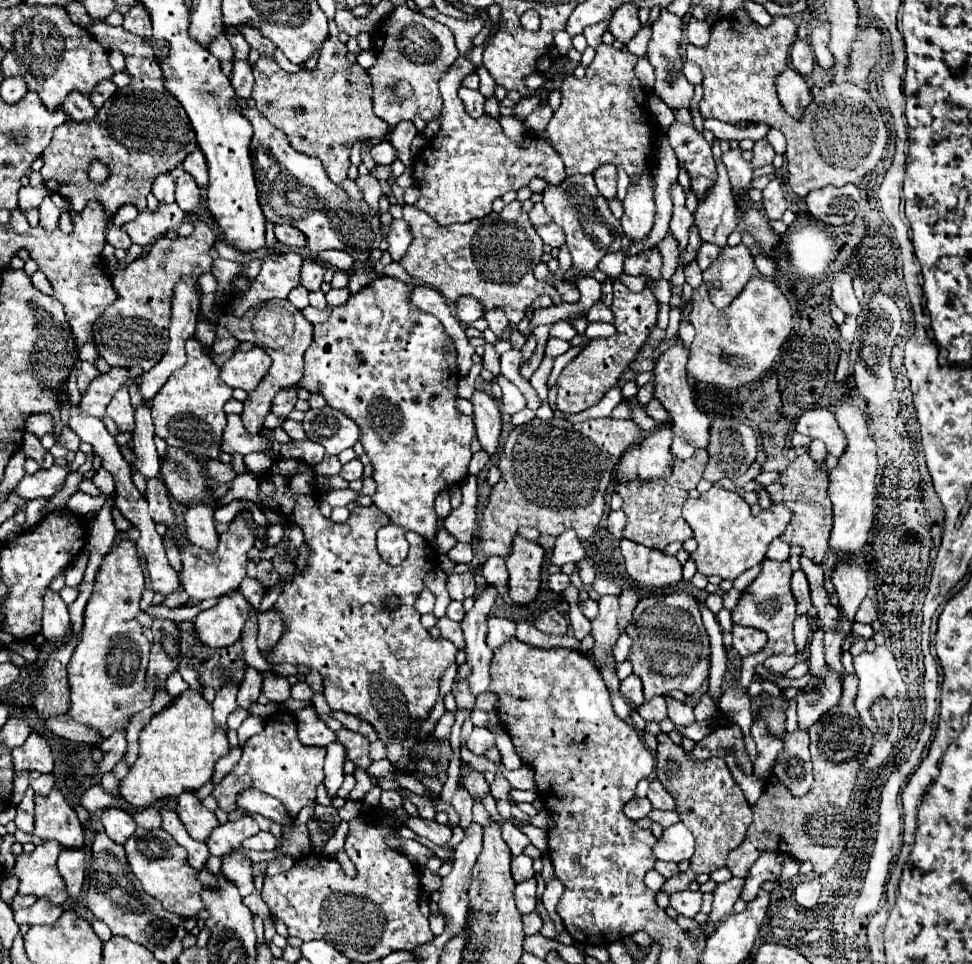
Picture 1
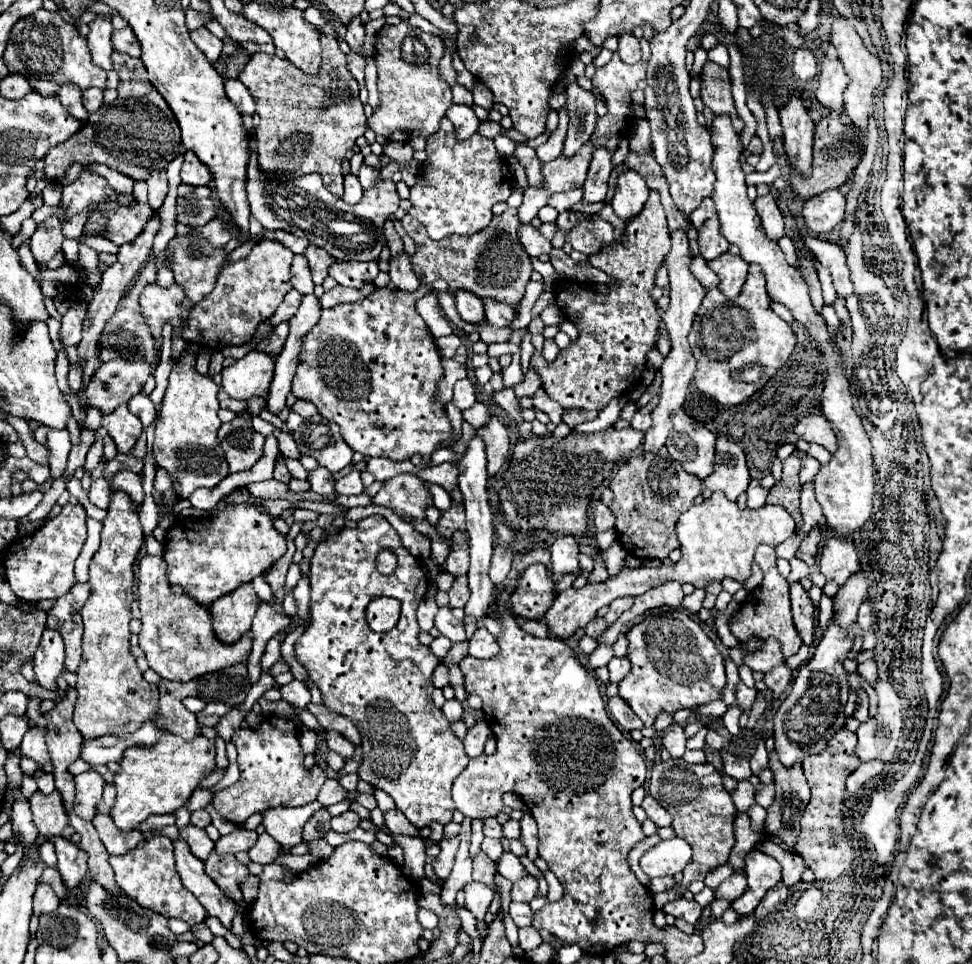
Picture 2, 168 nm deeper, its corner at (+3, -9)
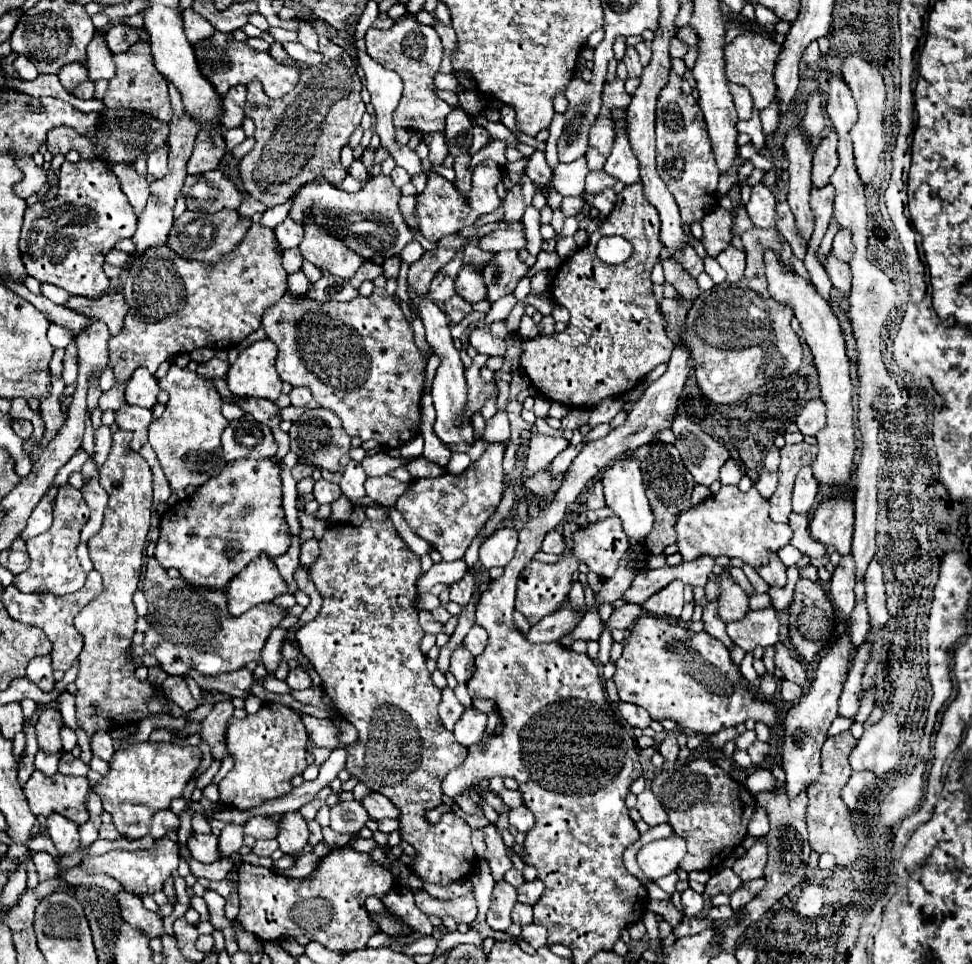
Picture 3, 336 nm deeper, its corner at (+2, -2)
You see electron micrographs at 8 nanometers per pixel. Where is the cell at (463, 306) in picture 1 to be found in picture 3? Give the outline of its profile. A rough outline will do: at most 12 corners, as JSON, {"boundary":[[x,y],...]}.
{"boundary":[[464,265],[456,293],[468,303],[486,299],[480,269]]}

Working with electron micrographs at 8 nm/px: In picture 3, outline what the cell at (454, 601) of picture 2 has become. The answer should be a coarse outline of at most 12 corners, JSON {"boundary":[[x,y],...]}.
{"boundary":[[466,573],[450,585],[450,601],[466,605],[474,591],[474,577]]}

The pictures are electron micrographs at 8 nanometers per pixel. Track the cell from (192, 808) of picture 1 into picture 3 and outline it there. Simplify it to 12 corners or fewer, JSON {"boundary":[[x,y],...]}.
{"boundary":[[194,833],[190,855],[200,863],[220,859],[218,837]]}

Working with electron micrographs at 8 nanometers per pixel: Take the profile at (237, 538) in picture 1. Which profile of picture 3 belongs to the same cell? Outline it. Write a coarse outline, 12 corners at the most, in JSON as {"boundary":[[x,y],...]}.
{"boundary":[[226,463],[166,509],[154,557],[224,589],[288,545],[280,469]]}

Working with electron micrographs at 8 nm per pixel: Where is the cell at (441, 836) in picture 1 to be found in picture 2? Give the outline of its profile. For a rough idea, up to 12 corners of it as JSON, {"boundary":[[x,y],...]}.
{"boundary":[[401,810],[385,814],[393,834],[419,836],[419,828]]}

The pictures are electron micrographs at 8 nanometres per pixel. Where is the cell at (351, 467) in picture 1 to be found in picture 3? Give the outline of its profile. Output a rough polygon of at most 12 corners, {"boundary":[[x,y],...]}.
{"boundary":[[348,461],[340,489],[348,499],[366,495],[366,473],[360,463]]}

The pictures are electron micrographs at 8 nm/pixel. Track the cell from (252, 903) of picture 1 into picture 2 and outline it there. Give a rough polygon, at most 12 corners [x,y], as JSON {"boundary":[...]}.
{"boundary":[[175,840],[181,882],[209,916],[225,928],[237,914],[205,874],[203,860],[191,854],[185,840]]}

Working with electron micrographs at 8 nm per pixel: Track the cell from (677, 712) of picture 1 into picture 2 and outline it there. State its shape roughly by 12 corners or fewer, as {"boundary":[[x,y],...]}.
{"boundary":[[675,724],[663,736],[671,758],[685,754],[685,730]]}

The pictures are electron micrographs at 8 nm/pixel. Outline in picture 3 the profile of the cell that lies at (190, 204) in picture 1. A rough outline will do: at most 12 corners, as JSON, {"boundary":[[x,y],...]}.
{"boundary":[[218,169],[188,175],[188,211],[238,209],[242,193]]}

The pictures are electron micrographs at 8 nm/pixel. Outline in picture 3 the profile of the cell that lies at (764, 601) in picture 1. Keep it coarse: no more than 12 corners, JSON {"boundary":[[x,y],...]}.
{"boundary":[[772,555],[756,571],[768,585],[786,585],[786,567]]}

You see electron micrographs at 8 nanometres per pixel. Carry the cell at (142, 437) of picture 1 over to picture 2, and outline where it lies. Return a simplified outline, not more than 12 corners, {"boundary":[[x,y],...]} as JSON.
{"boundary":[[137,394],[129,410],[143,422],[143,430],[157,418],[149,396]]}

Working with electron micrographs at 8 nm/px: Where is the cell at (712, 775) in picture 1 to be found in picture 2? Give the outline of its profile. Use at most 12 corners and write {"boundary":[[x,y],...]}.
{"boundary":[[657,760],[649,794],[691,844],[683,882],[727,864],[737,808],[713,764]]}

